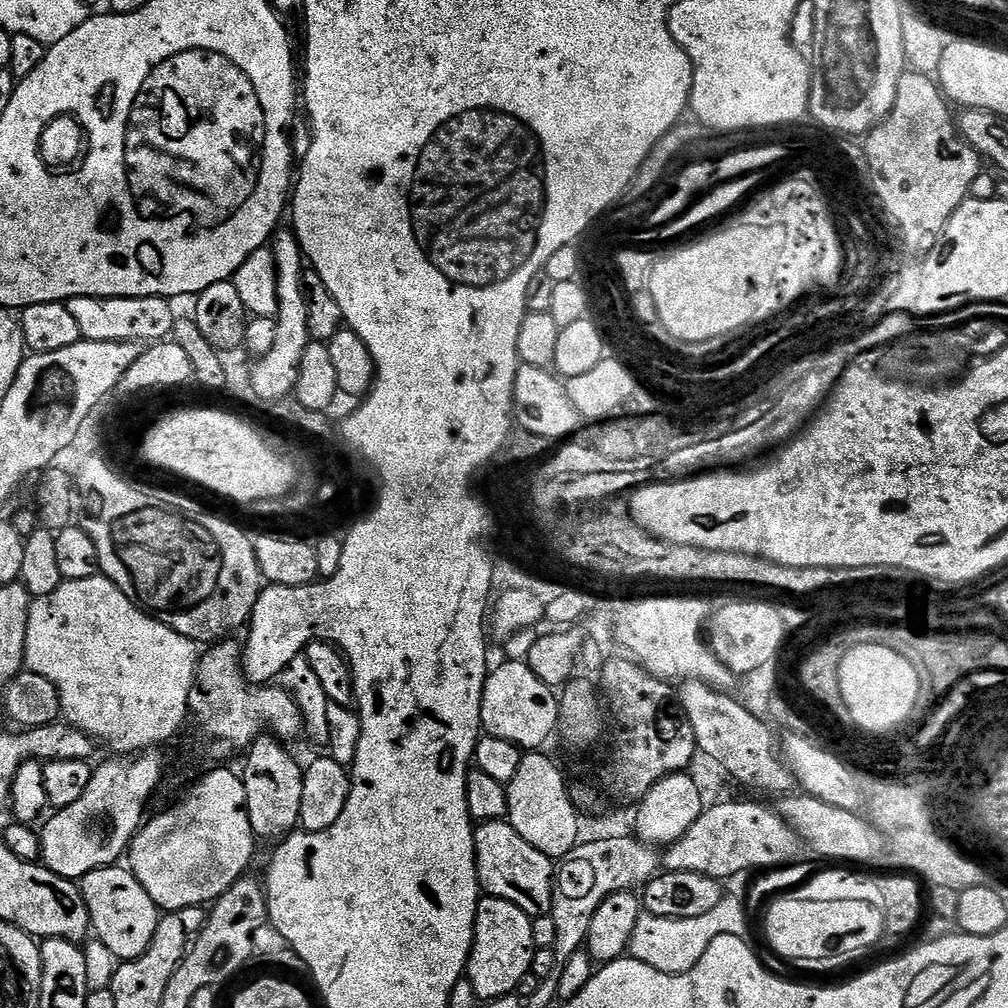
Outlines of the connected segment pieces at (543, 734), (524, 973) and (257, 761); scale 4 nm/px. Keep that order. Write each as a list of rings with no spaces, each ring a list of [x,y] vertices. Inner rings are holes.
[[[523,659],[512,660],[489,671],[482,694],[480,722],[487,735],[517,744],[521,750],[540,750],[557,731],[560,702],[553,688],[546,686]]]
[[[487,895],[481,899],[478,910],[476,911],[476,933],[474,934],[474,942],[472,943],[472,953],[468,959],[468,966],[466,969],[466,979],[472,983],[477,997],[479,997],[481,1001],[487,1002],[490,1000],[501,1000],[504,996],[511,996],[517,991],[516,987],[518,987],[524,979],[529,979],[531,973],[532,956],[537,950],[536,943],[534,942],[534,930],[532,929],[532,921],[533,917],[528,916],[527,913],[525,913],[522,909],[519,909],[518,906],[514,904],[514,902],[504,901],[502,898]]]
[[[261,738],[247,749],[248,761],[244,764],[243,795],[248,799],[248,817],[250,826],[257,837],[277,836],[283,838],[300,823],[302,810],[302,782],[304,768],[284,748],[285,745],[276,738]]]

